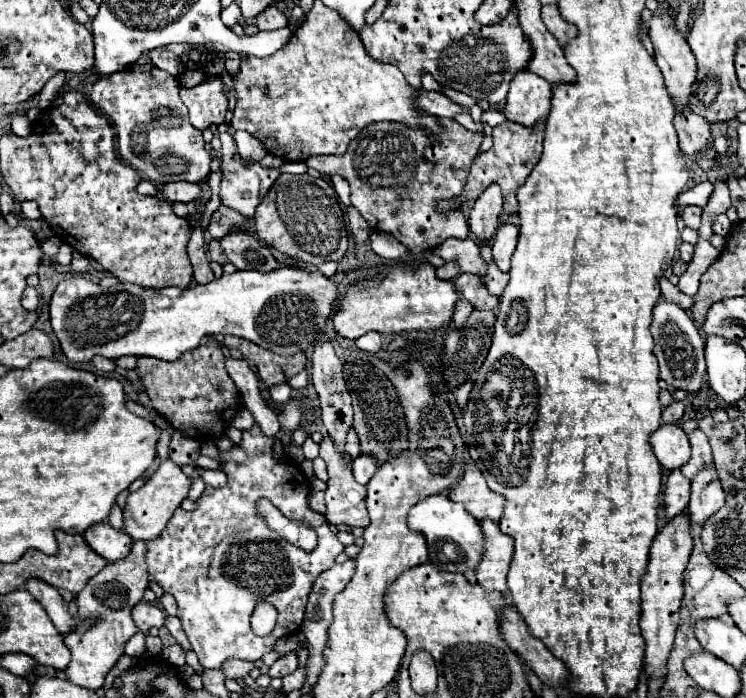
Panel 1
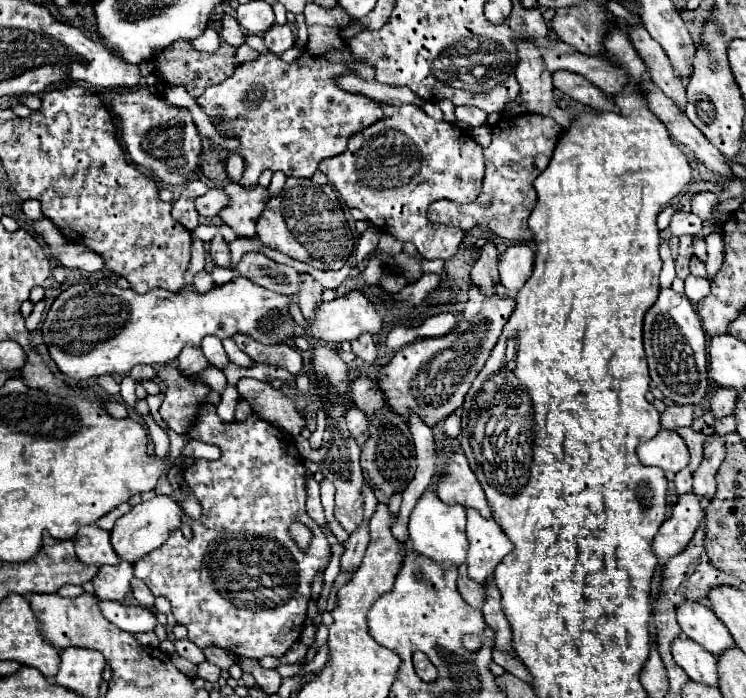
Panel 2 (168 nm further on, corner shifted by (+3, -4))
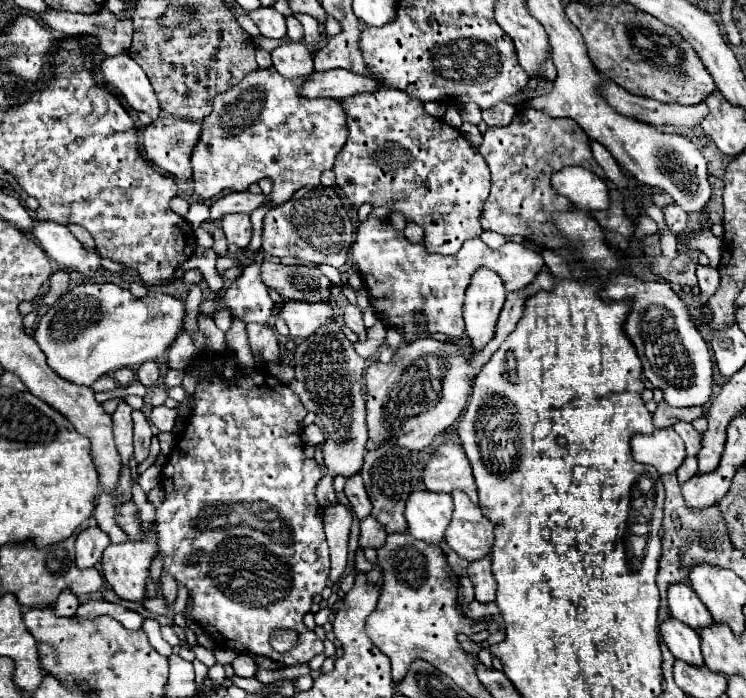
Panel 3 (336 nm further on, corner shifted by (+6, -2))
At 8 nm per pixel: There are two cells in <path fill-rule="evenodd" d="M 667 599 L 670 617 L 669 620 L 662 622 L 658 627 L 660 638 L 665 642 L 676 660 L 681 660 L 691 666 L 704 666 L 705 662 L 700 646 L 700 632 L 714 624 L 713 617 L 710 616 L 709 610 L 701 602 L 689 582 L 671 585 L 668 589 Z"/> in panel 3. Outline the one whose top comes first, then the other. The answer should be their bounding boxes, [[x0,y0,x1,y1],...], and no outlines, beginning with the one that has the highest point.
[[668,583,714,632],[658,617,705,666]]

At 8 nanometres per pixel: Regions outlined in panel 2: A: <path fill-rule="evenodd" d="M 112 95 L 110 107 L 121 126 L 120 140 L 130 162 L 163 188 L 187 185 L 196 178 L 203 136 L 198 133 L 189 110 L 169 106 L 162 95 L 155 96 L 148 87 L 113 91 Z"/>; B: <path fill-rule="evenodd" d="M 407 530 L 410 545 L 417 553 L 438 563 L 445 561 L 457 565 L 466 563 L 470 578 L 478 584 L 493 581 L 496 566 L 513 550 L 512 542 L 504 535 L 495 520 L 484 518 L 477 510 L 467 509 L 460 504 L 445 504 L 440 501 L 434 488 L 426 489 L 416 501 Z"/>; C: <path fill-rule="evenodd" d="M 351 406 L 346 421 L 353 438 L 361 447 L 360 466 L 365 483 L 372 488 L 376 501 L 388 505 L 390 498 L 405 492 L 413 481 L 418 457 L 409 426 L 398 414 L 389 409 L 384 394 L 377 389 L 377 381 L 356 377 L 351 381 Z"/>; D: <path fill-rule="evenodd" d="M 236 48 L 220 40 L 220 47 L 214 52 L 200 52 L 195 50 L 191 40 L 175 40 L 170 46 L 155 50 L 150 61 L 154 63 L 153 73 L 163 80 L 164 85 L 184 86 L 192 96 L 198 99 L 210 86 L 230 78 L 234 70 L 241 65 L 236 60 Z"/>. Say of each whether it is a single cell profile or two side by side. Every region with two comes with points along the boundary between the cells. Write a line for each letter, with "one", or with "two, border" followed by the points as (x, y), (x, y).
A: one
B: two, border (466, 508), (465, 535), (467, 551), (464, 558), (465, 562)
C: two, border (351, 406), (361, 409), (368, 419), (368, 437), (361, 447)
D: one

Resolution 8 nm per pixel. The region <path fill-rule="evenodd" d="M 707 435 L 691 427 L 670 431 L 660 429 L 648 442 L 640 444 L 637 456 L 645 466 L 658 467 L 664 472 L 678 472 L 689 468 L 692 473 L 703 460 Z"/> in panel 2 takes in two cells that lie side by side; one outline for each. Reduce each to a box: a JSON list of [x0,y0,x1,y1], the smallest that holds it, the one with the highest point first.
[[675,427,707,473],[637,429,689,472]]

